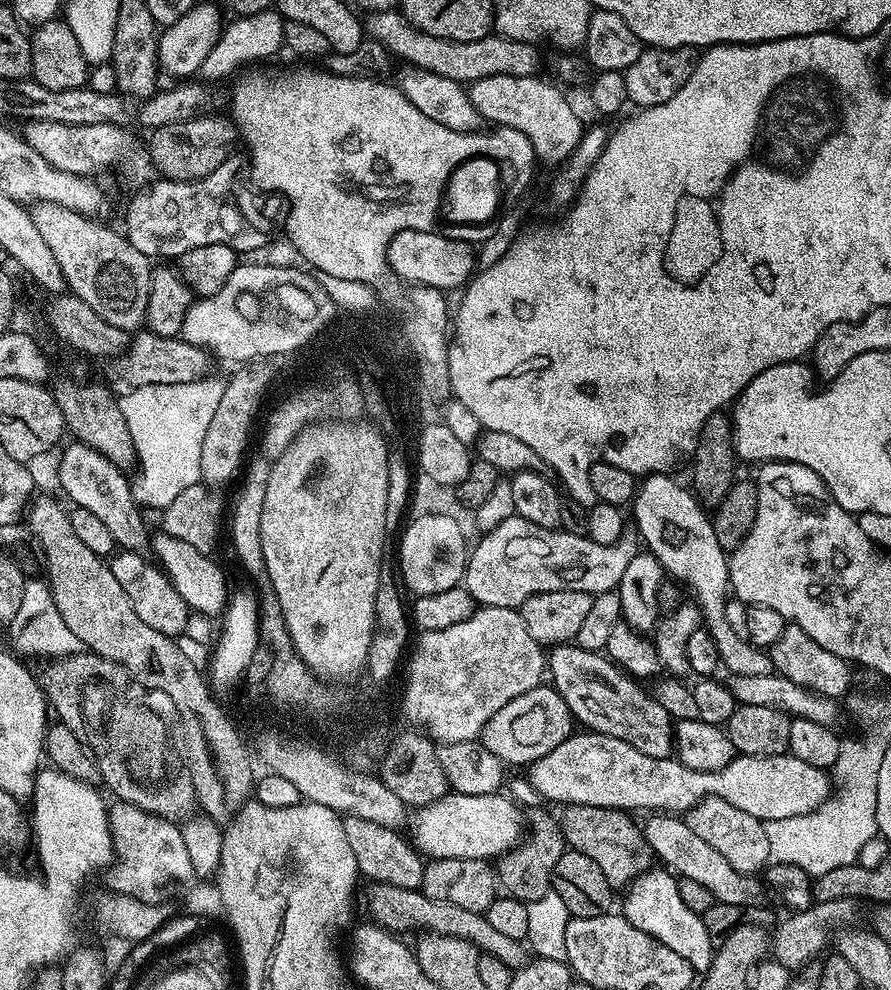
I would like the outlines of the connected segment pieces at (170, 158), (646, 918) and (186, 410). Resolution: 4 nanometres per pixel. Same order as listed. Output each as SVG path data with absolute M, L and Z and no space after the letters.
M199 114L188 121L178 122L174 125L164 125L161 128L151 129L152 141L147 141L147 150L152 155L152 167L163 179L166 180L201 180L206 178L218 166L229 163L228 155L232 152L232 143L237 143L238 129L227 115L206 116Z
M660 866L653 867L651 870L642 873L634 883L628 885L623 896L622 915L630 922L630 926L642 930L642 934L650 934L650 938L658 938L658 942L662 942L662 946L670 946L670 950L682 954L682 958L686 958L686 962L690 962L693 973L704 974L708 971L714 955L714 942L710 938L710 934L706 934L703 915L690 910L686 906L686 902L682 902L680 880L673 873Z
M212 379L195 380L189 384L151 384L145 388L132 388L129 391L129 396L121 395L119 397L122 414L126 418L126 426L130 426L130 438L132 439L133 446L136 448L136 460L138 461L138 465L140 464L140 473L137 476L133 475L131 477L131 486L133 498L141 509L156 508L156 510L162 510L166 506L170 506L170 502L174 502L174 498L178 498L178 494L182 494L182 490L186 490L186 486L194 486L201 483L200 459L202 458L202 438L206 438L206 430L210 426L210 418L214 418L214 410L218 410L218 401L222 398L222 390L225 386L223 379Z

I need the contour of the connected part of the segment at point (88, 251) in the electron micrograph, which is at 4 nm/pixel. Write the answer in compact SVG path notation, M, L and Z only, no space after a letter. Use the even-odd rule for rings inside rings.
M33 204L30 208L34 225L38 226L46 244L50 246L62 268L62 274L67 280L67 287L71 295L82 298L82 302L94 310L94 314L106 318L110 326L118 326L118 330L132 334L145 323L150 302L150 286L152 285L152 269L150 257L142 254L142 250L134 250L130 246L127 235L115 232L107 228L97 219L81 215L80 212L66 210L64 206L57 204Z

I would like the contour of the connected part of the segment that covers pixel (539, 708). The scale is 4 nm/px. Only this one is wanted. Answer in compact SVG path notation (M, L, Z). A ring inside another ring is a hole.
M541 686L534 690L526 690L514 702L506 702L490 722L480 731L478 740L494 754L494 758L501 760L505 766L512 764L524 764L530 766L542 754L550 754L554 746L562 746L567 736L573 735L574 717L570 706L551 686Z

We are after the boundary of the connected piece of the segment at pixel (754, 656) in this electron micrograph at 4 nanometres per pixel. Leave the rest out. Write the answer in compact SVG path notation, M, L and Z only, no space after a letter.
M654 474L637 485L630 509L632 508L634 514L632 520L638 529L639 537L647 551L658 558L659 564L663 566L665 573L675 581L681 582L683 587L687 591L689 589L694 596L692 597L693 601L702 614L703 627L707 629L711 634L711 638L714 639L724 670L727 669L732 676L740 677L754 677L755 675L775 672L771 655L767 651L749 644L745 637L735 634L726 620L725 606L730 596L730 593L728 593L730 568L726 558L728 554L718 543L718 536L714 532L711 517L705 514L707 511L698 498L686 486L685 488L664 474Z

